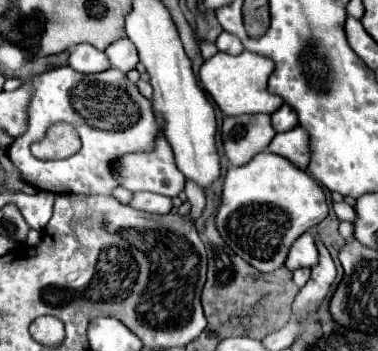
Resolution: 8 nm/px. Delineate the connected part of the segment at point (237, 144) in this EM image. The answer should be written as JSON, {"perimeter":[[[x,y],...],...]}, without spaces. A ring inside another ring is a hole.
{"perimeter":[[[243,114],[243,116],[225,116],[223,118],[223,146],[225,146],[227,158],[233,166],[243,166],[255,154],[263,152],[275,134],[277,132],[271,126],[269,114]]]}

